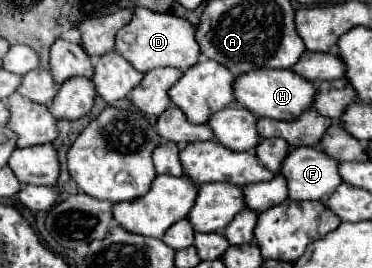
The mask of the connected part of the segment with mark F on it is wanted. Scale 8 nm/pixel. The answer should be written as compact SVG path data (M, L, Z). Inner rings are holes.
M319 146L291 150L281 174L287 178L289 198L293 200L319 200L343 182L337 160Z

